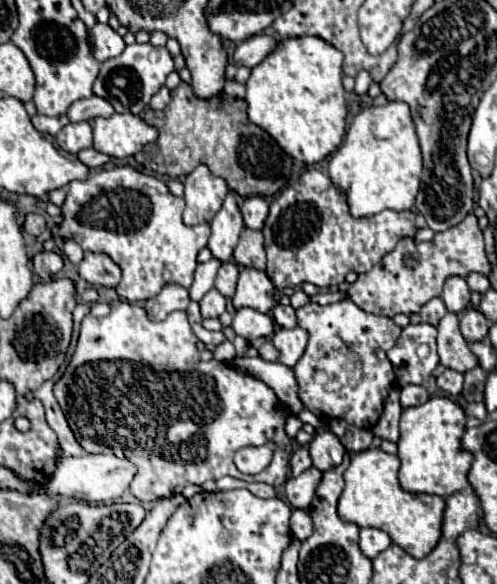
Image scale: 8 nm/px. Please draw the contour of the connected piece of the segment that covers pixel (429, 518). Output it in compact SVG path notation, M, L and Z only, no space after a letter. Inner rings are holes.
M382 449L354 453L350 467L344 473L346 487L338 501L338 515L358 527L376 527L386 531L406 553L414 559L422 559L430 549L434 549L434 545L438 545L438 537L442 537L442 509L446 509L446 499L404 491L398 483L398 469L400 459Z

